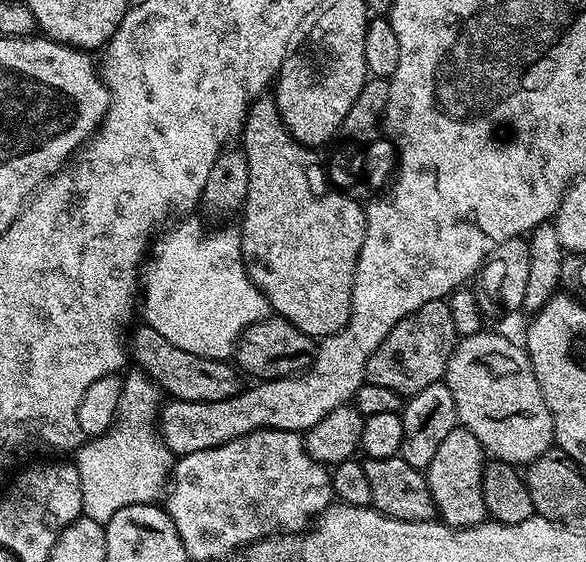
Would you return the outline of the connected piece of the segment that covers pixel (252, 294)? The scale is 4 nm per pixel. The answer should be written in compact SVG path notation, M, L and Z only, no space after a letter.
M189 219L159 239L152 244L151 254L143 267L144 322L153 327L155 333L167 337L171 345L187 349L187 353L228 360L248 328L261 322L271 311L265 294L253 284L247 273L245 258L241 255L240 234L236 230L205 231L199 220Z

